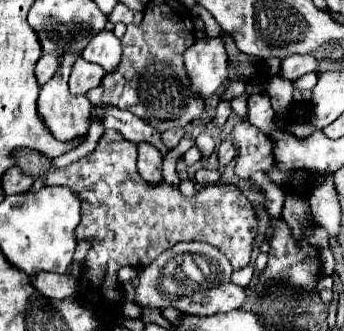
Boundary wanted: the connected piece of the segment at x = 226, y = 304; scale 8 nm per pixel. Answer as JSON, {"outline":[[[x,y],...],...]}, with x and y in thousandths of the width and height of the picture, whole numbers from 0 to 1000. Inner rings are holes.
{"outline":[[[558,728],[558,752],[547,758],[529,740],[506,752],[483,752],[453,789],[407,819],[395,909],[424,927],[477,934],[506,927],[529,946],[558,952],[628,952],[698,934],[715,915],[709,867],[674,855],[674,801],[628,746],[581,728]],[[523,746],[523,752],[517,752]]]}

